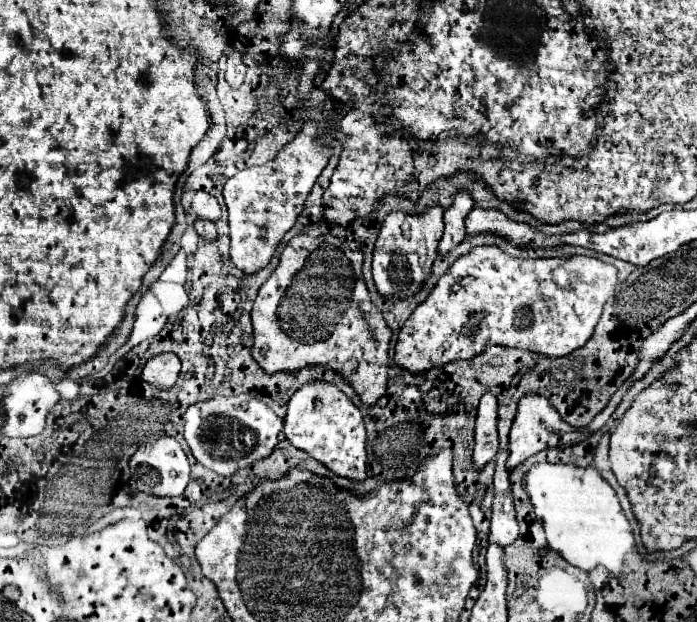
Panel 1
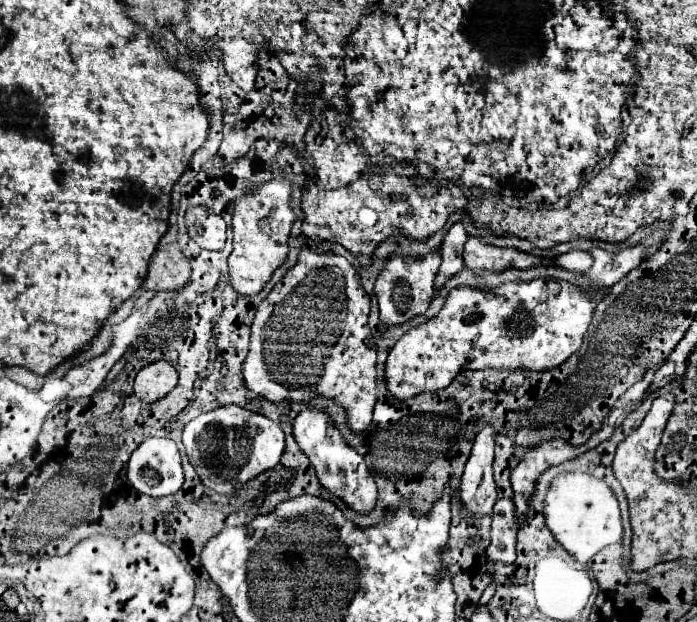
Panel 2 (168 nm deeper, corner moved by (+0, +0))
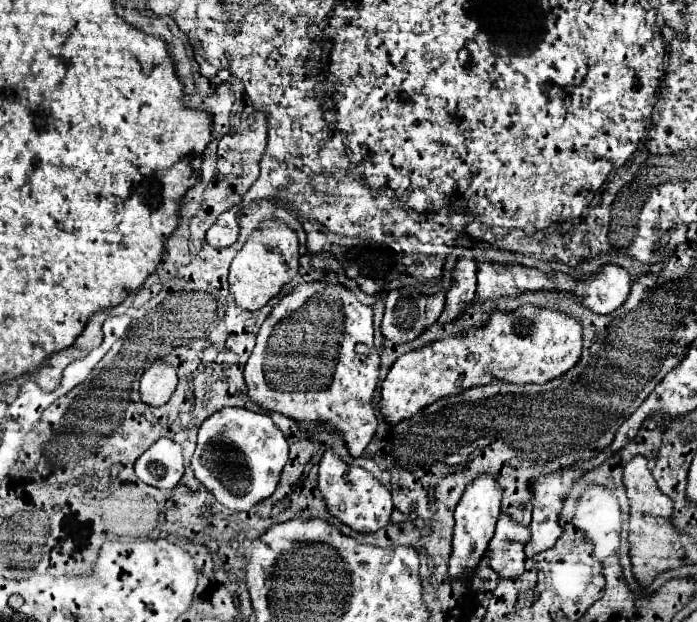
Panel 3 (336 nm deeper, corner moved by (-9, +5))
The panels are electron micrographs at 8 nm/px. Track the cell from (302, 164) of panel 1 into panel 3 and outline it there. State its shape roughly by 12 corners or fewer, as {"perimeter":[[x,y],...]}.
{"perimeter":[[263,222],[231,262],[231,296],[257,312],[299,268],[297,234]]}

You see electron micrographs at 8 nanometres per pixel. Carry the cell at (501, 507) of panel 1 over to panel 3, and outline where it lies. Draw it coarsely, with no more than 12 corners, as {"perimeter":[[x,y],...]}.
{"perimeter":[[501,514],[489,542],[499,578],[519,578],[529,530]]}

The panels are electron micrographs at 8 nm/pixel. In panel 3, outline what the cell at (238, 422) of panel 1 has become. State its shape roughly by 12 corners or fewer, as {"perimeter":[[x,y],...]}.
{"perimeter":[[267,414],[201,424],[191,470],[247,512],[275,492],[287,440]]}

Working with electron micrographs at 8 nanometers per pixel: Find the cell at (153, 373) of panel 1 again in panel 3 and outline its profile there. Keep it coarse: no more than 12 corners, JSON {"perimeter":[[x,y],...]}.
{"perimeter":[[153,362],[141,378],[141,400],[163,406],[177,388],[173,366]]}

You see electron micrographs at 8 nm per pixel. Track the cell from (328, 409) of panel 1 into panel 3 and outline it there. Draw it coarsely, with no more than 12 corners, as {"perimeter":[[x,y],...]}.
{"perimeter":[[333,452],[319,464],[327,512],[355,532],[389,524],[393,502]]}

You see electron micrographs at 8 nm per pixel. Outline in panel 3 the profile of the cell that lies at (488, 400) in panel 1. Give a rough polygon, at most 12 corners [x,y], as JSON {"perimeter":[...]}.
{"perimeter":[[477,476],[455,508],[449,578],[471,576],[501,512],[501,488]]}

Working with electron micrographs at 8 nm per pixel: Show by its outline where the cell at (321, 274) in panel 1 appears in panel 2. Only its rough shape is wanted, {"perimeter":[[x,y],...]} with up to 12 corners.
{"perimeter":[[302,249],[258,305],[244,381],[278,401],[376,405],[356,267]]}

